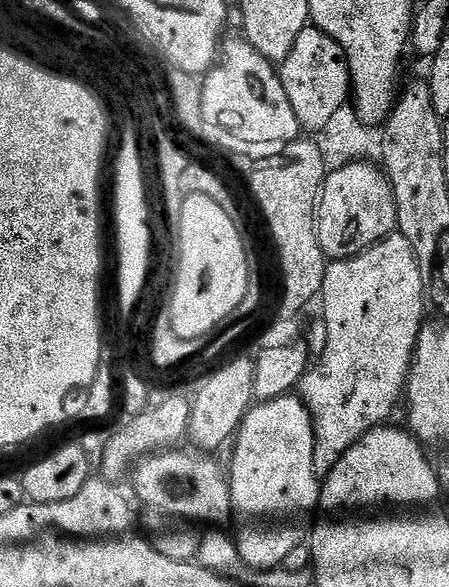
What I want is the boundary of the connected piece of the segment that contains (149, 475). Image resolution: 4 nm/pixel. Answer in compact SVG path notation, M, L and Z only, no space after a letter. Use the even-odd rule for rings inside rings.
M168 449L163 453L153 453L140 459L135 464L134 476L136 475L136 495L148 507L156 511L165 511L168 515L181 515L181 520L197 519L206 525L231 524L234 516L232 514L232 489L229 476L220 468L215 454L204 449L192 449L196 451L180 451L181 449Z

